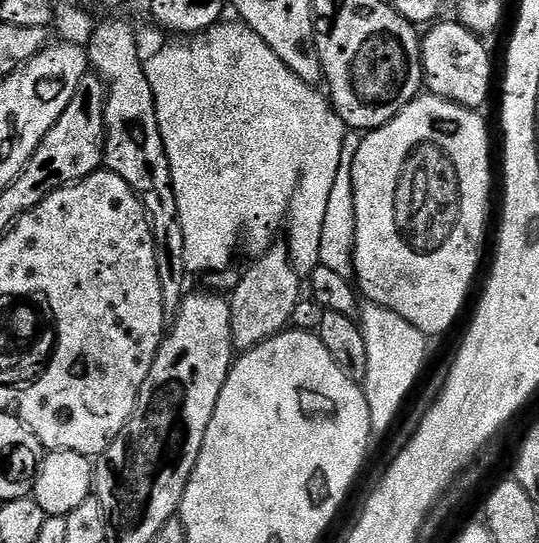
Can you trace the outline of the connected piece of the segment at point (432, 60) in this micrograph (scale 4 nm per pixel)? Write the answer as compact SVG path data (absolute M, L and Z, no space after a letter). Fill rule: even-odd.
M456 19L442 20L421 37L423 85L432 96L454 101L465 109L480 110L493 89L493 61L482 38Z

